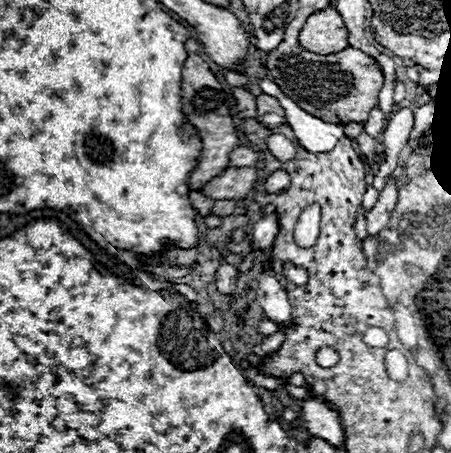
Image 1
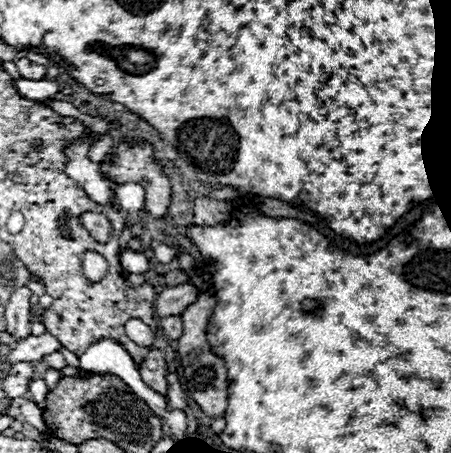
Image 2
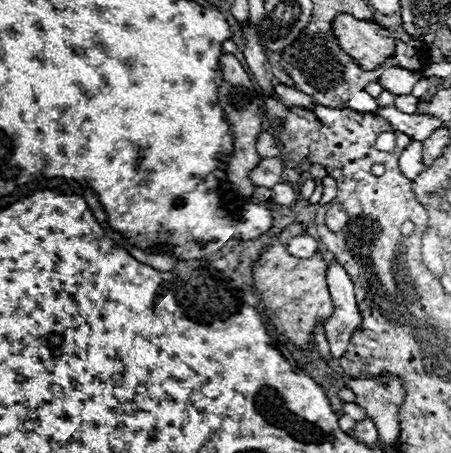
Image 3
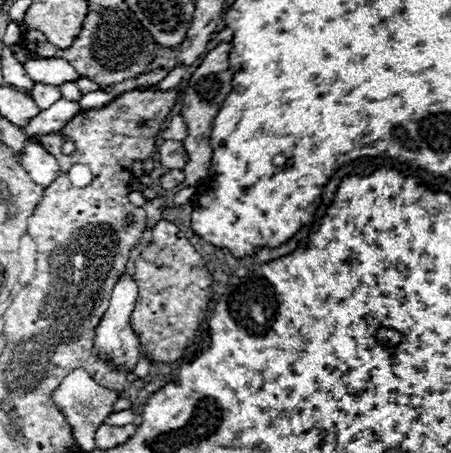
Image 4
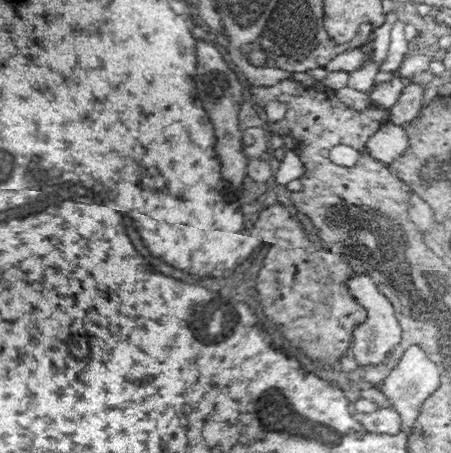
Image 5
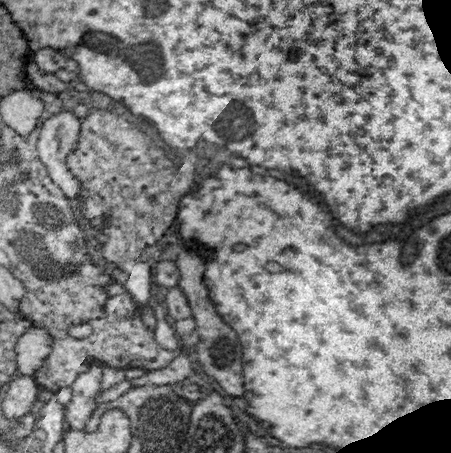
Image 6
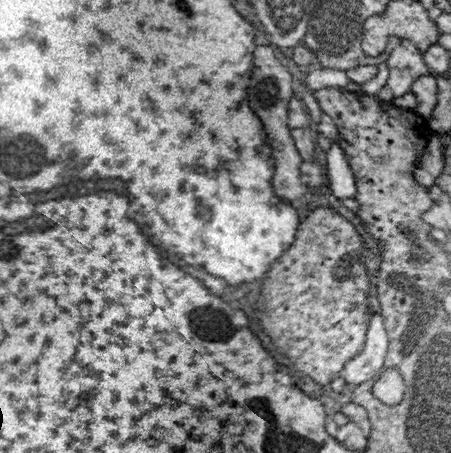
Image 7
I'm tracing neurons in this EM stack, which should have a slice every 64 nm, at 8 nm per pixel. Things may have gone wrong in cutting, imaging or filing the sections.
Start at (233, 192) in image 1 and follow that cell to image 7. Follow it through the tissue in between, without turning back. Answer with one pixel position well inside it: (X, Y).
(304, 140)

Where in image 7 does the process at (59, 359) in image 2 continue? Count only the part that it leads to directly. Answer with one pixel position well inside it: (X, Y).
(406, 62)

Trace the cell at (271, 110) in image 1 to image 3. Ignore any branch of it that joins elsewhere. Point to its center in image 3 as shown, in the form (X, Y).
(290, 97)

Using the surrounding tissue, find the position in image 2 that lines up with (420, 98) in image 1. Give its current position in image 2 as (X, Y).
(5, 406)

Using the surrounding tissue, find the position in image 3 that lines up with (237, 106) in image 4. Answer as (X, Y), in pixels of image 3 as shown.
(211, 118)

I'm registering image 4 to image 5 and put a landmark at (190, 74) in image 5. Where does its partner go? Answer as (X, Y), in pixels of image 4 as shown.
(233, 76)

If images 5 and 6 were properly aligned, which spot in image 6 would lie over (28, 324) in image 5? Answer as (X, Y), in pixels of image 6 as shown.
(413, 81)

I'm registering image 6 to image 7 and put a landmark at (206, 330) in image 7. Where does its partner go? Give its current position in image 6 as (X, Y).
(238, 110)

